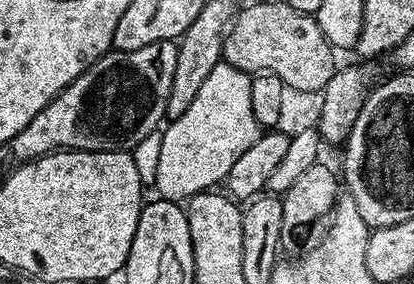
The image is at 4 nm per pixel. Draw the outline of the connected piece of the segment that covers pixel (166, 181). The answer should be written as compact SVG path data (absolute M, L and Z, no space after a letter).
M222 61L214 65L210 77L206 77L190 109L186 109L182 117L171 120L168 128L163 128L160 152L156 155L155 194L159 198L183 204L227 180L234 161L238 161L238 157L242 157L242 153L246 153L262 134L254 109L250 109L251 84L249 72Z

